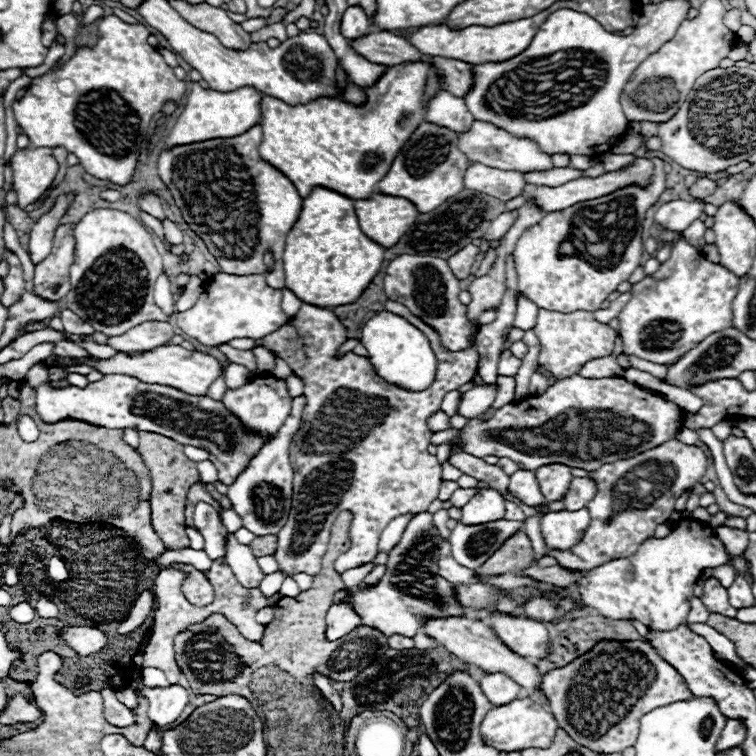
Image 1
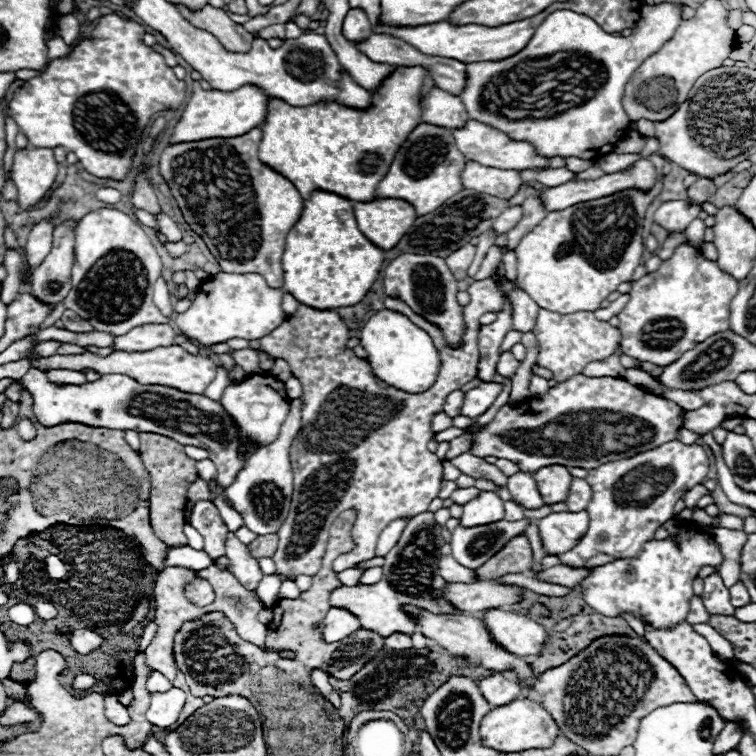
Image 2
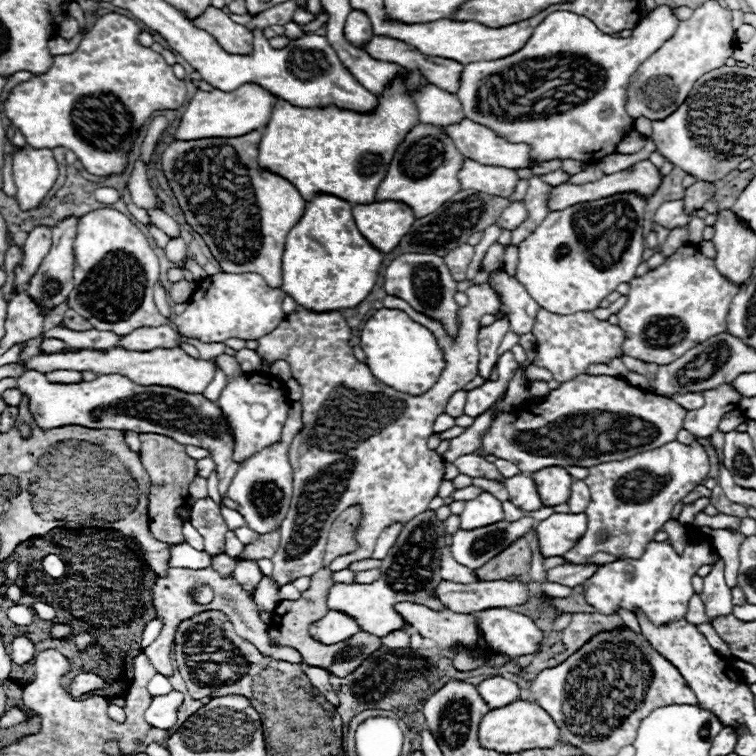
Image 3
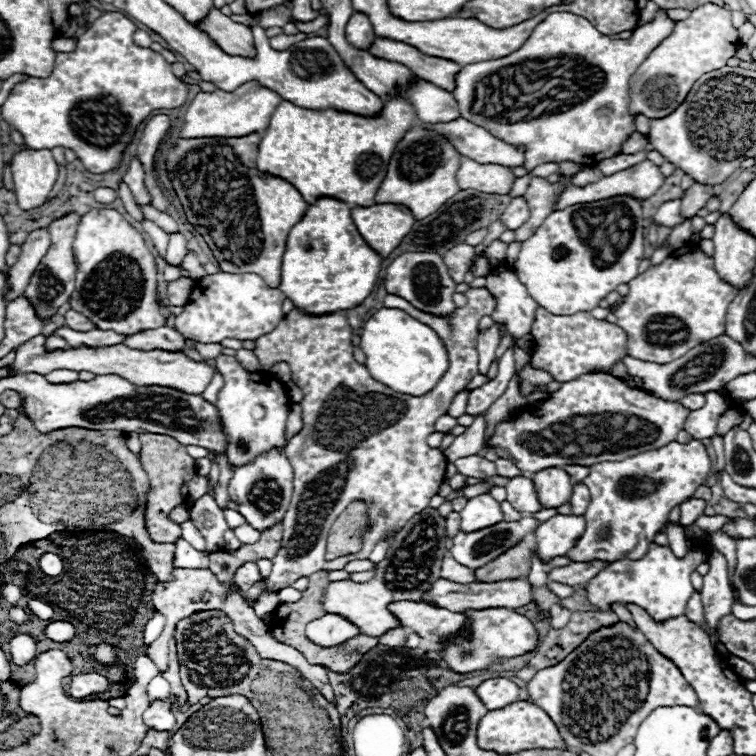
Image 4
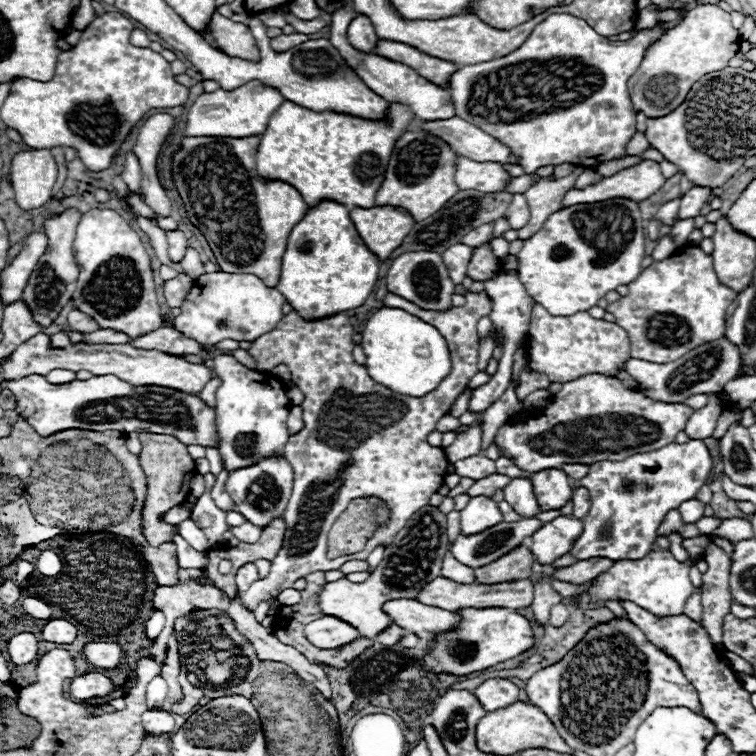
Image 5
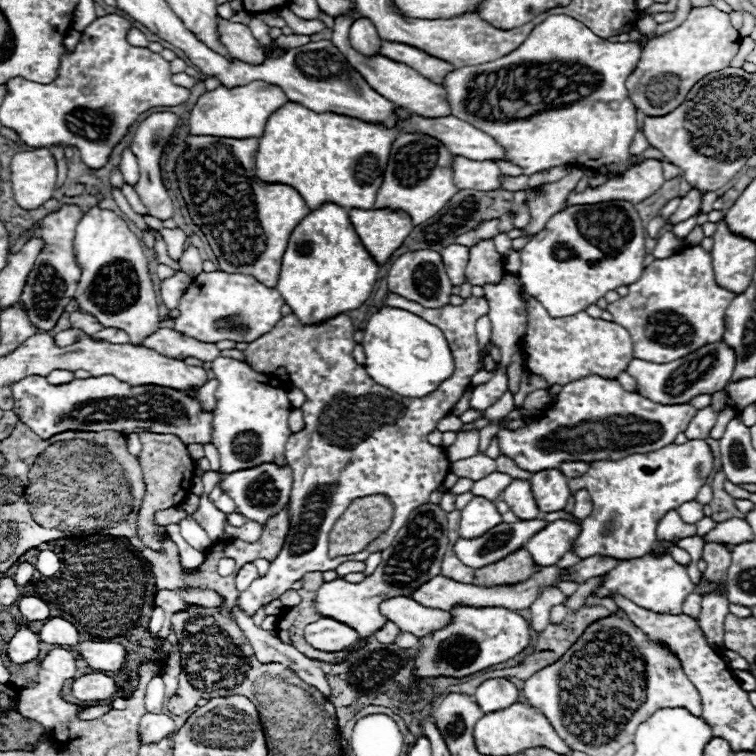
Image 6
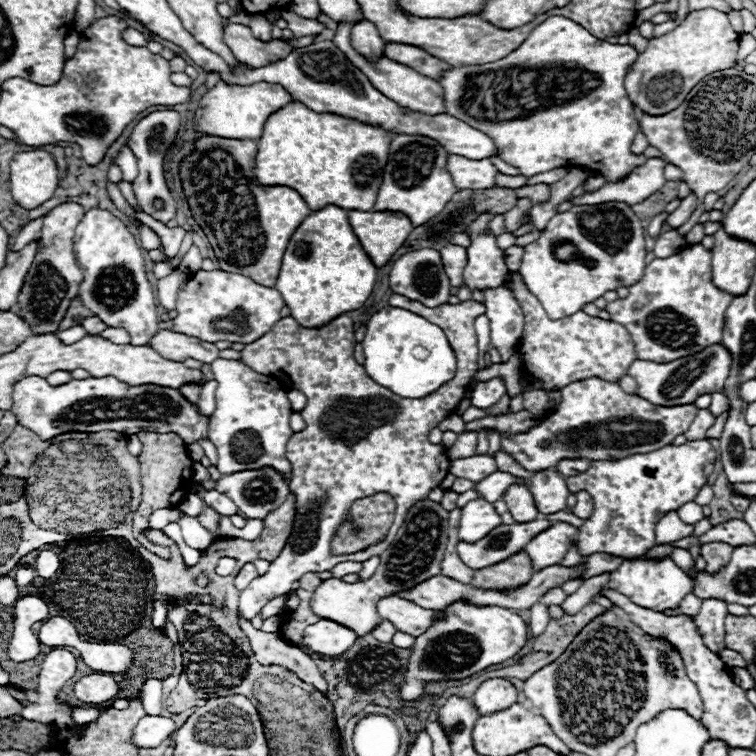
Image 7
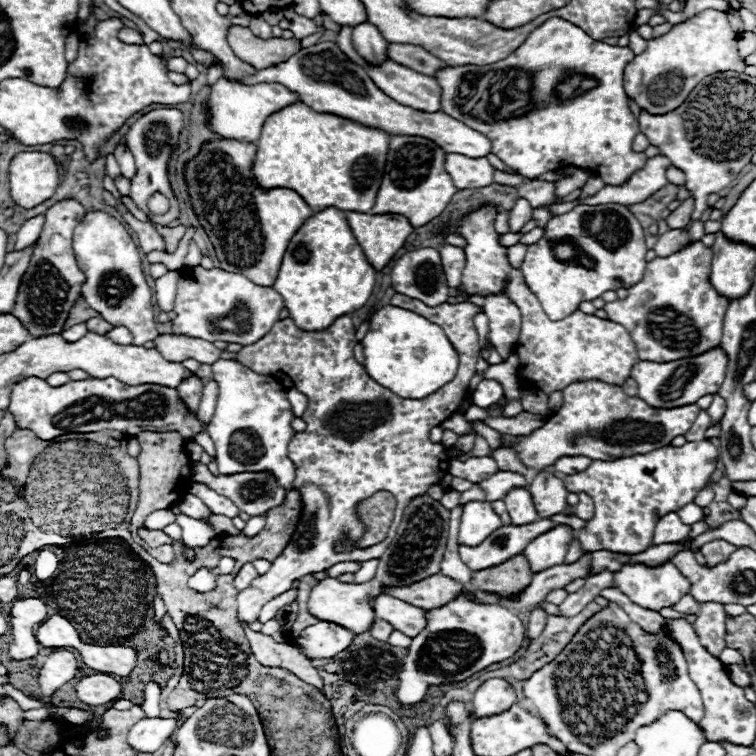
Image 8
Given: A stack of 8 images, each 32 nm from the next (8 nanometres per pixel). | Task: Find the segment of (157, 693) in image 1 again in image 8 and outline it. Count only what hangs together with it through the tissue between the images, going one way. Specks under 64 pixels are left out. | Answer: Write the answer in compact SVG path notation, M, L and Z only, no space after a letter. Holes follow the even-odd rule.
M142 718L128 732L128 744L136 752L156 752L176 730L176 720Z

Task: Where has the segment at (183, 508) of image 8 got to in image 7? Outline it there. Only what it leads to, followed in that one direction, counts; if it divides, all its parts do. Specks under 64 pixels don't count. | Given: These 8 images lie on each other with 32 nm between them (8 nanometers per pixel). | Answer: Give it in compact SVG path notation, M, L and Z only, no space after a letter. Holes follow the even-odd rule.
M188 493L185 496L185 499L176 506L178 510L182 510L186 516L198 516L200 512L202 512L202 508L204 508L204 504L202 504L202 500L194 493Z

